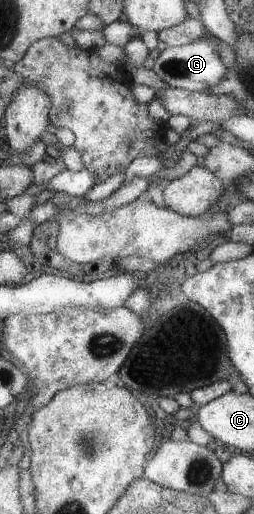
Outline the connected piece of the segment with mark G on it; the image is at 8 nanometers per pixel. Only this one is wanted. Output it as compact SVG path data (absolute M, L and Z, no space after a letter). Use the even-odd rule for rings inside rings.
M214 36L199 37L195 42L181 46L166 47L153 62L151 71L169 88L203 93L223 79L225 67L217 53L217 39Z

